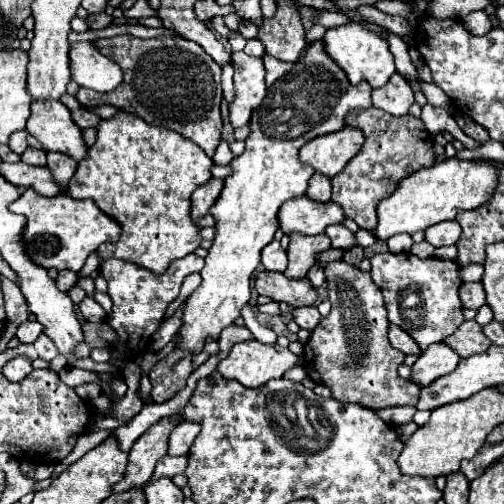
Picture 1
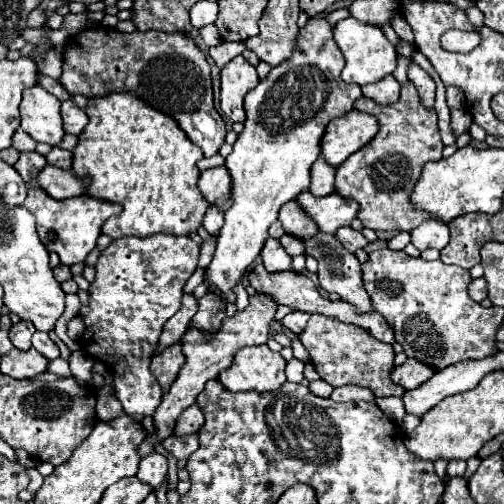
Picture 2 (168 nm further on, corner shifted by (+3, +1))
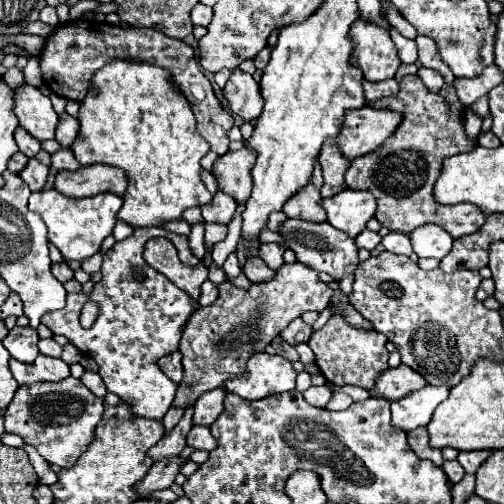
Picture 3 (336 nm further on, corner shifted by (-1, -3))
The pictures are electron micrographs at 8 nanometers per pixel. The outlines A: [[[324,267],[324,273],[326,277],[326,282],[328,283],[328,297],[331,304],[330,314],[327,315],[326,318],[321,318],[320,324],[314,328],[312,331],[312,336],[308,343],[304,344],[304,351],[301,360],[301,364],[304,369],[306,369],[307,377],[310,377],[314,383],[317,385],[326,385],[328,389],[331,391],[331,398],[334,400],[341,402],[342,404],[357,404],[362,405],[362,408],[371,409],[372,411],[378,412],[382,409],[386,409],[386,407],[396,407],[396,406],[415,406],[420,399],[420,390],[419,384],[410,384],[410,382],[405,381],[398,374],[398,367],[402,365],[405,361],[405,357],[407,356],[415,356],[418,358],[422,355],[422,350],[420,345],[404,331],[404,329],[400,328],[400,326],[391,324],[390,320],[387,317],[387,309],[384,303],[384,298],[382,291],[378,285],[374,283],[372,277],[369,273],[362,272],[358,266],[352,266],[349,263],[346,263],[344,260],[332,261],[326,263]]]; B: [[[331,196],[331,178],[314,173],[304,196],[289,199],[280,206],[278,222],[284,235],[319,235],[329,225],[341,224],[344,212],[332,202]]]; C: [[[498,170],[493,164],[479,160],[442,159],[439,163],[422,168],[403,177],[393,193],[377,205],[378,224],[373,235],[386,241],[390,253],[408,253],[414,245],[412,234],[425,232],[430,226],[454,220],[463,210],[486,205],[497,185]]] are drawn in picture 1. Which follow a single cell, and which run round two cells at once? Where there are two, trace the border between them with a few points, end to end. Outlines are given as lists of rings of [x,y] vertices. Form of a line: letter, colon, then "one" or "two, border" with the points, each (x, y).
A: two, border (390, 323), (387, 339), (406, 356)
B: two, border (305, 195), (321, 202), (330, 200)
C: two, border (411, 236), (406, 232), (399, 232), (393, 234), (386, 241)

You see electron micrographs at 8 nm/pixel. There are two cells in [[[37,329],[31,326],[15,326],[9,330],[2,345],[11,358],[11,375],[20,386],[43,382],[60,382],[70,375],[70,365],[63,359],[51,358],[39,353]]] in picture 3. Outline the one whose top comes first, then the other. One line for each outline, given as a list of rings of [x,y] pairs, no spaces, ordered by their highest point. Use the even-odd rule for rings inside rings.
[[[15,326],[9,330],[9,334],[2,341],[2,345],[12,358],[16,358],[19,362],[31,364],[35,362],[39,354],[39,339],[37,329],[31,326],[25,326],[25,328]]]
[[[38,354],[34,363],[19,362],[16,358],[9,359],[11,375],[20,386],[43,382],[60,382],[70,375],[70,365],[63,359],[51,358]]]

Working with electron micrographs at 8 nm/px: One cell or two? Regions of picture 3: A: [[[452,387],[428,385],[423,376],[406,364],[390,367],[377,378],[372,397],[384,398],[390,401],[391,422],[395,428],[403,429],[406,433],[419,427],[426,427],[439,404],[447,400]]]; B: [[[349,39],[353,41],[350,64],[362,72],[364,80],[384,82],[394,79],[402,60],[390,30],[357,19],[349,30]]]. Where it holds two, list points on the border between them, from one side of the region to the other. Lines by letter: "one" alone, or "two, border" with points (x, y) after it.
A: two, border (428, 385), (424, 385), (391, 402)
B: one

